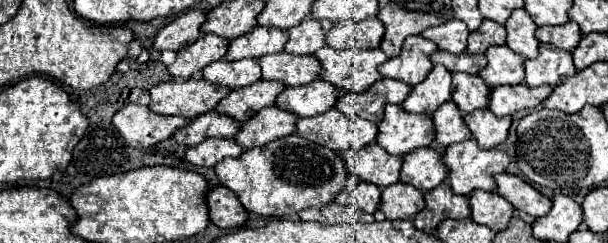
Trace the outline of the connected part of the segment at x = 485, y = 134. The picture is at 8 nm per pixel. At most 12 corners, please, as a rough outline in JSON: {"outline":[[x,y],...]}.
{"outline":[[490,109],[464,115],[482,149],[508,139],[512,117]]}

